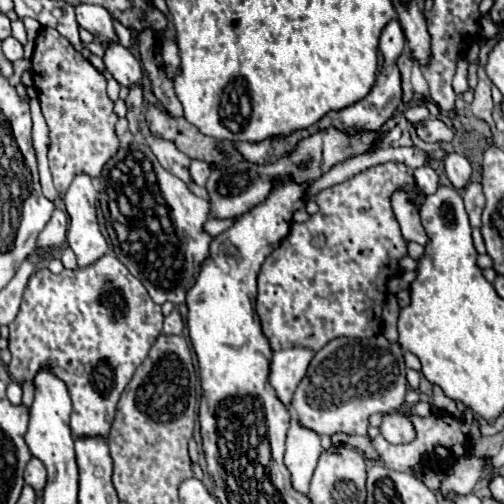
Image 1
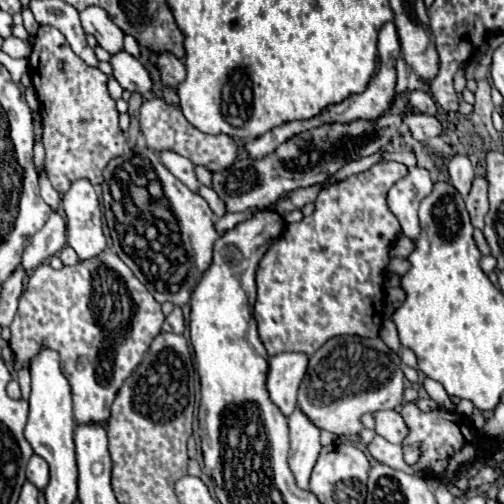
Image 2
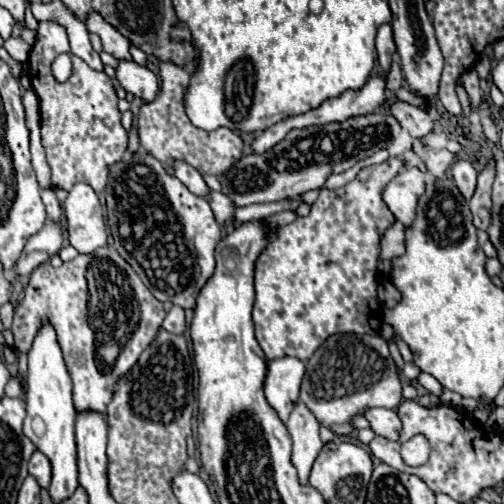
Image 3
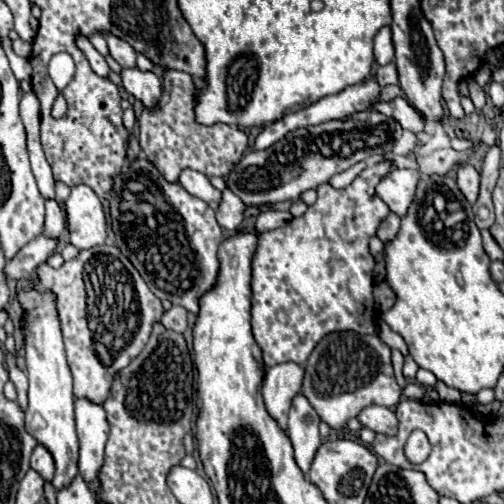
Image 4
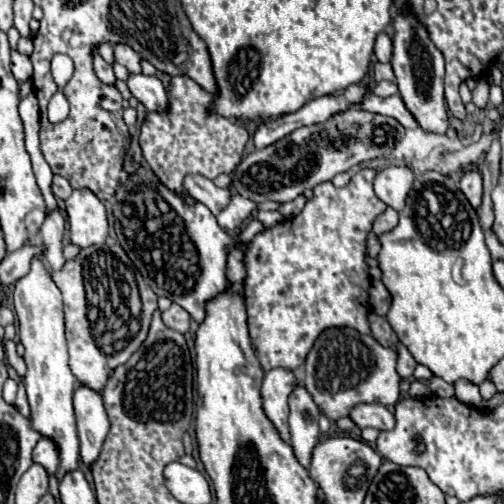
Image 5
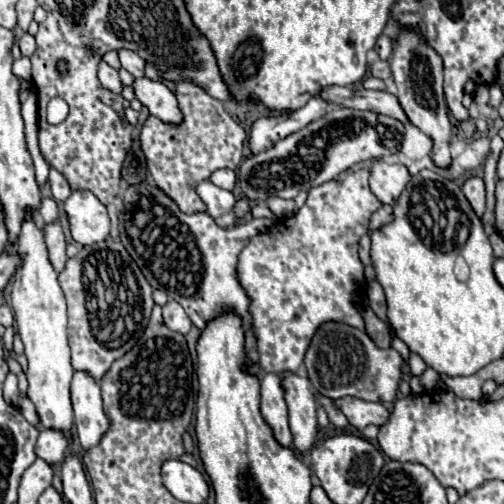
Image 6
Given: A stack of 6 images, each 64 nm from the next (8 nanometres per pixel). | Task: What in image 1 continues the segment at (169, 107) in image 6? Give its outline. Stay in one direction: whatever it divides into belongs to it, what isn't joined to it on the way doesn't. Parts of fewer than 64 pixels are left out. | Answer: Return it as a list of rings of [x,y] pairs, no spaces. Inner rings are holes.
[[[106,42],[104,44],[104,66],[106,70],[122,84],[122,86],[132,86],[140,82],[142,78],[142,66],[140,60],[124,48],[120,42]]]

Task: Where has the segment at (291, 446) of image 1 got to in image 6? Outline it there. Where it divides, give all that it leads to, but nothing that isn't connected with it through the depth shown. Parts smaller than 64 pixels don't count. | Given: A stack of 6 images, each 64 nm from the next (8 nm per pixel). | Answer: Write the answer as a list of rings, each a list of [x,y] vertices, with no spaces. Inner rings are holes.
[[[284,372],[286,404],[290,412],[290,432],[294,436],[294,448],[304,454],[312,448],[318,422],[316,422],[316,398],[308,378],[300,378],[292,372]]]

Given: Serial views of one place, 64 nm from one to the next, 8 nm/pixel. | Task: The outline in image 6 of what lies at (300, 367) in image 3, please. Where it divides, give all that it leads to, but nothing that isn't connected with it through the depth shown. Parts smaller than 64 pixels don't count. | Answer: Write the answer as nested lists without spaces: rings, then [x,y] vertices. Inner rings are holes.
[[[264,374],[262,380],[262,416],[270,424],[276,440],[282,446],[292,444],[292,434],[288,428],[288,408],[284,400],[284,386],[280,374]]]

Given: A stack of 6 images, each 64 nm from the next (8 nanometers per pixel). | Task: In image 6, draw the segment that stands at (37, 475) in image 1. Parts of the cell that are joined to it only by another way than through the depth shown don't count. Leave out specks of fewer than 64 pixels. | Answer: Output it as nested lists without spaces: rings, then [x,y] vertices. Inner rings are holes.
[[[40,430],[38,442],[36,442],[38,458],[42,458],[50,466],[54,466],[54,464],[62,462],[62,458],[66,456],[66,450],[68,450],[68,444],[64,444],[64,436],[60,436],[60,432]]]

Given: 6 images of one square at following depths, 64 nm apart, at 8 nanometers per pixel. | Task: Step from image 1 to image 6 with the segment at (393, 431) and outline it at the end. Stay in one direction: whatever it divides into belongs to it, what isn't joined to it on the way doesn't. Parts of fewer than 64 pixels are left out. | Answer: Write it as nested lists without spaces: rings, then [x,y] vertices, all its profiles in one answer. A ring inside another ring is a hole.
[[[344,398],[344,400],[338,400],[336,406],[346,414],[348,422],[358,430],[364,430],[370,424],[384,426],[388,422],[388,418],[390,418],[390,412],[380,402]]]

